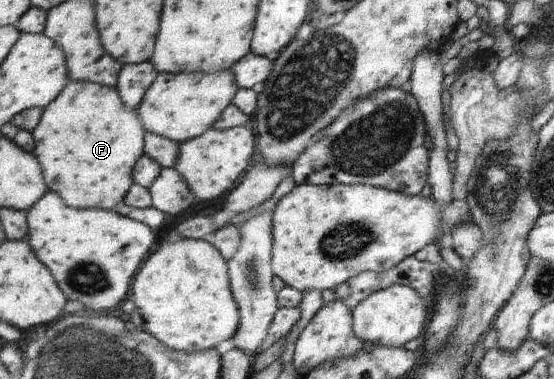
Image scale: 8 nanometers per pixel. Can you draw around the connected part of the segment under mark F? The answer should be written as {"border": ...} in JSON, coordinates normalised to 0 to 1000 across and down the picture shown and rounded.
{"border":[[[125,214],[119,232],[79,293],[74,327],[60,343],[65,372],[61,406],[76,433],[88,501],[103,507],[119,544],[139,551],[204,554],[244,483],[244,435],[262,406],[262,359],[267,346],[255,306],[220,264],[211,232],[159,214]]]}

